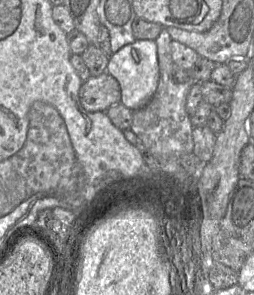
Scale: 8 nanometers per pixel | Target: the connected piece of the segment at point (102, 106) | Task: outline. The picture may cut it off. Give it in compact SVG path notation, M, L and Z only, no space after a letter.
M107 71L99 76L90 76L82 82L79 99L86 111L106 112L111 106L120 103L120 85Z

